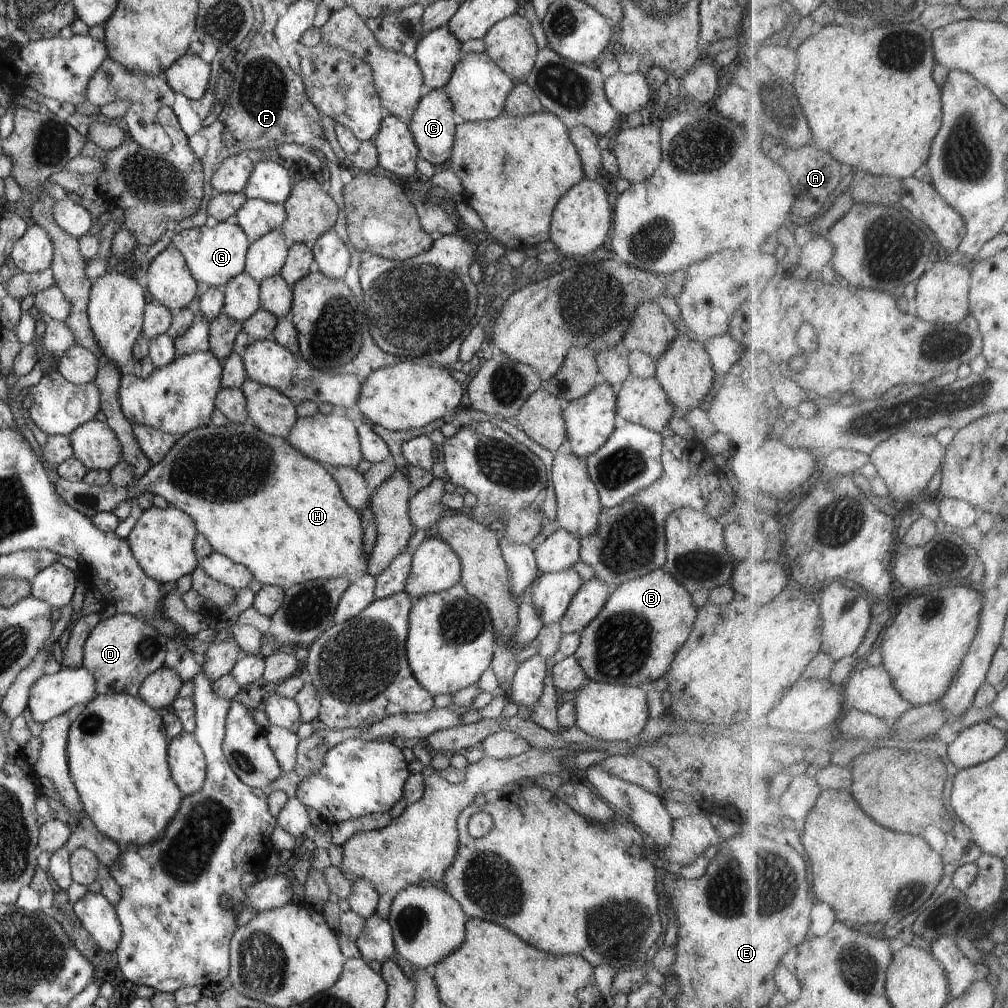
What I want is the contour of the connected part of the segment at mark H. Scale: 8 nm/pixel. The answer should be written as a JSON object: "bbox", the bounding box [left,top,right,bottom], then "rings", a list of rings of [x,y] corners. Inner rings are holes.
{"bbox":[54,422,367,590],"rings":[[[230,422],[222,427],[208,424],[178,437],[166,457],[153,464],[143,478],[134,480],[128,488],[114,487],[111,483],[93,486],[62,478],[54,486],[63,502],[88,519],[98,512],[112,511],[126,500],[136,500],[142,493],[158,495],[192,518],[197,532],[208,540],[213,552],[250,570],[262,585],[277,585],[286,590],[313,579],[367,573],[362,516],[346,503],[333,476],[317,461],[292,449],[286,439],[269,436],[249,422]]]}

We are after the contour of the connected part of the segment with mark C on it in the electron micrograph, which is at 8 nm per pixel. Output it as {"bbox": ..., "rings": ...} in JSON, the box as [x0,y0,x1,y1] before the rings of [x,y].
{"bbox":[410,89,455,165],"rings":[[[432,89],[429,94],[420,98],[416,106],[410,125],[414,143],[419,151],[419,158],[426,160],[429,164],[439,165],[449,162],[452,155],[455,131],[454,110],[452,102],[442,89]]]}

